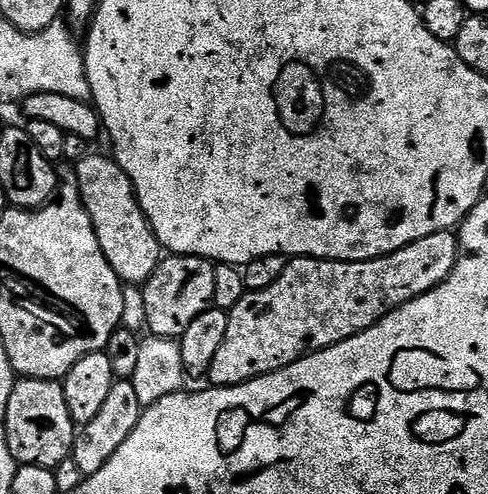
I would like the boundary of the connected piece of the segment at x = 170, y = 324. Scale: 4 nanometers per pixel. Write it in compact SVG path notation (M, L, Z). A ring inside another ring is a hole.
M178 255L164 256L159 262L157 271L149 280L143 282L141 292L143 292L143 317L147 320L150 336L153 337L174 337L176 339L183 336L185 331L189 331L189 323L197 319L206 309L213 305L213 275L215 265L205 257L181 257Z

